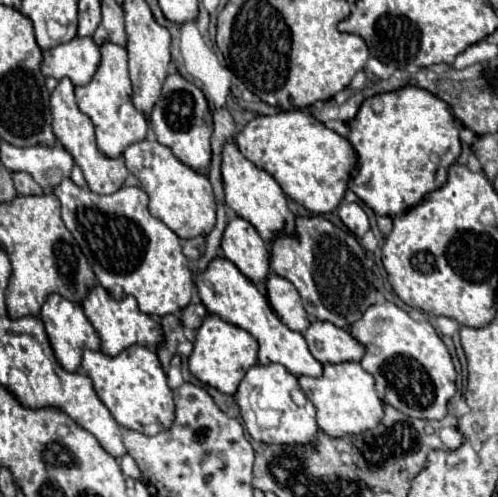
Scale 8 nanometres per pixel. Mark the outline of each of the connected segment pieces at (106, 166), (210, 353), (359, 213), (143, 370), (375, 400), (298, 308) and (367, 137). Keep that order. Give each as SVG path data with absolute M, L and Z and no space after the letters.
M62 79L58 83L58 87L52 91L52 99L50 99L50 111L52 111L52 129L56 135L56 141L74 157L74 163L82 169L84 179L90 187L90 191L100 193L100 195L110 195L116 193L122 185L124 179L128 177L128 169L122 157L118 159L110 159L104 157L100 153L100 149L96 147L96 137L94 137L94 125L92 121L78 109L76 99L74 99L74 85L70 79Z
M208 315L206 321L202 321L202 327L196 331L196 343L194 343L194 351L190 355L188 365L190 365L190 373L200 383L218 389L220 393L234 395L246 371L258 365L258 343L244 329L238 329L222 321L218 315Z
M340 203L338 205L338 217L358 239L370 229L368 217L358 203Z
M148 347L124 349L118 357L108 357L104 353L84 351L82 371L92 379L98 399L108 407L112 417L124 429L140 431L144 435L156 435L166 431L174 423L174 399L172 389L166 383L166 373L154 351Z
M360 363L324 365L322 377L300 377L298 381L304 395L314 403L318 411L318 427L334 439L374 429L384 417L384 403L376 393L374 377L364 371Z
M270 273L266 281L266 295L284 325L298 333L304 333L308 329L308 313L304 311L300 295L290 281L282 281L282 277L274 277L274 273Z
M398 89L368 97L350 123L348 141L356 151L358 175L348 189L376 215L394 217L418 205L426 193L446 183L448 167L460 155L460 139L450 107L424 89Z

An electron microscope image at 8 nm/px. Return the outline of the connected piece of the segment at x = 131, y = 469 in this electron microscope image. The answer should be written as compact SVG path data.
M122 455L120 457L120 467L122 467L122 471L124 471L124 475L128 475L128 477L132 477L134 481L140 481L140 477L142 477L142 473L140 473L140 469L138 469L138 465L136 465L136 461L130 457L130 455Z

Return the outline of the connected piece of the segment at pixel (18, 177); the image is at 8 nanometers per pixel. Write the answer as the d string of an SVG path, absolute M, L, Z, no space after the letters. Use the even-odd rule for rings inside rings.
M12 173L18 195L44 195L40 185L28 173Z

